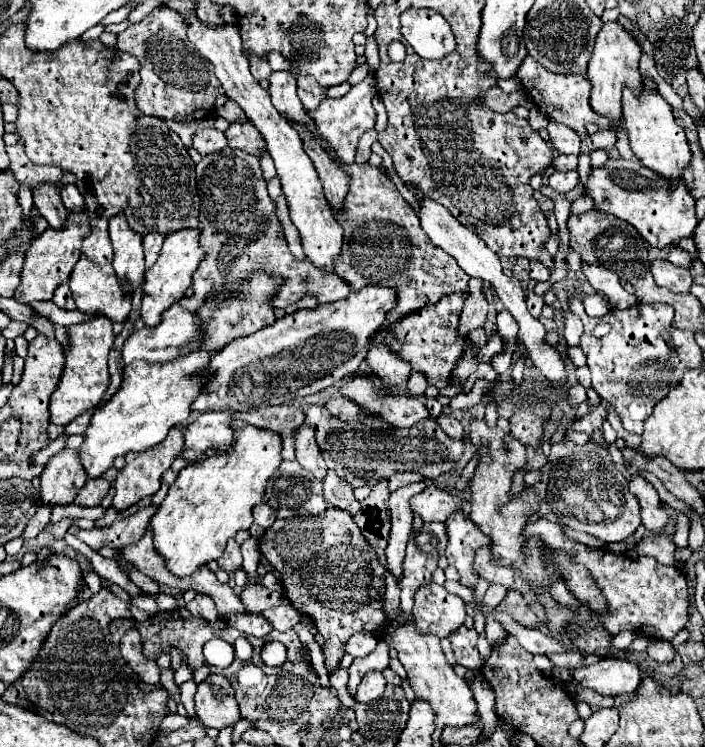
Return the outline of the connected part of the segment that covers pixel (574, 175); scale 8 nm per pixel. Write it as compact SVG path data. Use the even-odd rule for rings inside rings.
M572 170L572 172L554 172L554 174L548 178L548 182L550 182L550 188L552 188L554 192L566 194L566 192L570 192L580 180L578 180L578 172Z

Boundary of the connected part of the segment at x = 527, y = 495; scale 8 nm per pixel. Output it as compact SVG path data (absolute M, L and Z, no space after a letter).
M478 418L472 420L468 438L474 444L478 444L476 452L480 456L480 464L478 464L476 472L474 472L474 476L470 478L470 490L472 490L472 514L470 516L472 516L472 520L480 526L480 530L486 536L490 536L494 540L492 542L492 554L494 554L496 562L502 564L502 566L518 568L522 572L522 576L532 586L538 588L538 592L540 592L540 604L548 612L548 628L554 630L554 632L566 632L566 626L572 622L572 614L568 610L560 608L550 598L548 590L544 588L548 584L548 576L546 576L544 566L542 566L542 554L540 554L542 542L534 540L534 538L526 542L520 536L520 532L522 532L522 528L526 524L528 514L532 514L532 512L538 510L538 496L530 488L524 488L524 492L520 492L514 498L508 496L514 472L522 471L526 460L528 460L524 444L520 444L512 434L502 432L498 426L488 428L486 422L478 420Z

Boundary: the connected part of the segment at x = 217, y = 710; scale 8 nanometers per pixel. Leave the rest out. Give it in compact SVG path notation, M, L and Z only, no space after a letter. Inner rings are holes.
M210 674L204 682L198 684L194 702L196 718L204 726L220 730L224 726L234 726L240 716L238 702L234 698L234 688L230 680L220 674Z

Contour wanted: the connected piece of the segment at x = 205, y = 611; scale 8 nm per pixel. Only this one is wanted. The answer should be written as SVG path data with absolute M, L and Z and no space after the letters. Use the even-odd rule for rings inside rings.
M196 594L194 600L190 600L186 604L186 608L194 614L194 616L200 616L204 618L206 622L216 622L220 618L216 606L214 606L214 600L210 596L204 596L204 594Z

